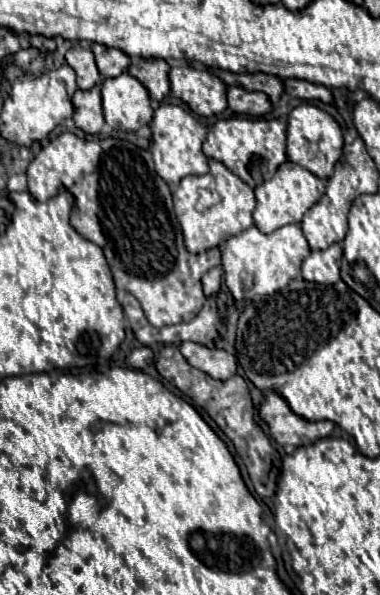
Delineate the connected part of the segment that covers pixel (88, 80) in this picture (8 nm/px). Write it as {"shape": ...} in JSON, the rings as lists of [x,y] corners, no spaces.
{"shape":[[[71,48],[65,58],[67,58],[67,64],[75,70],[77,86],[81,90],[91,90],[95,84],[99,84],[101,74],[99,74],[99,70],[95,66],[93,52],[89,48],[83,48],[83,50]]]}

